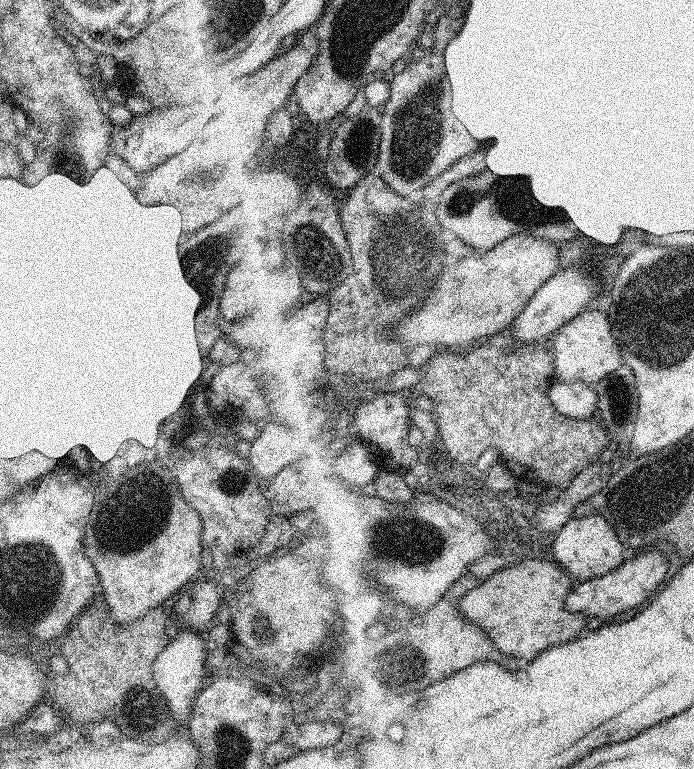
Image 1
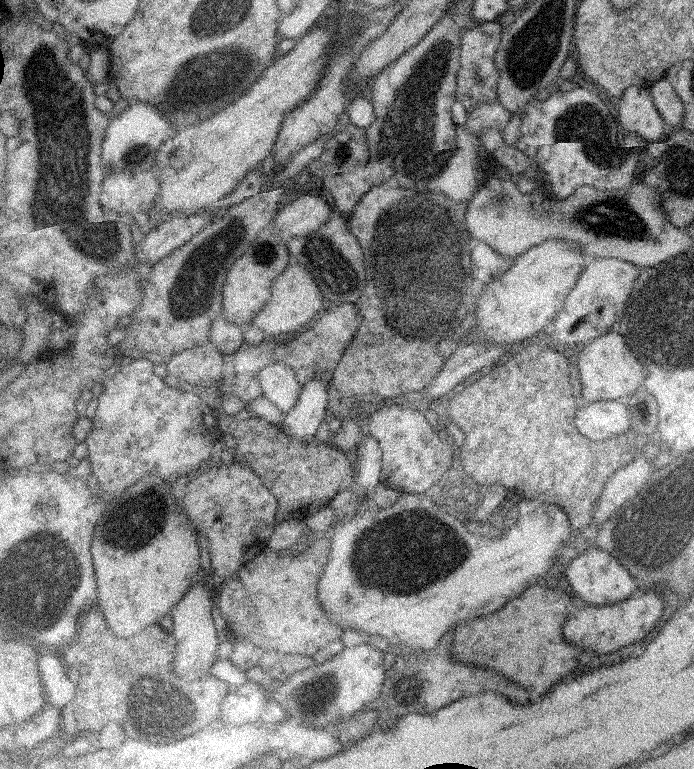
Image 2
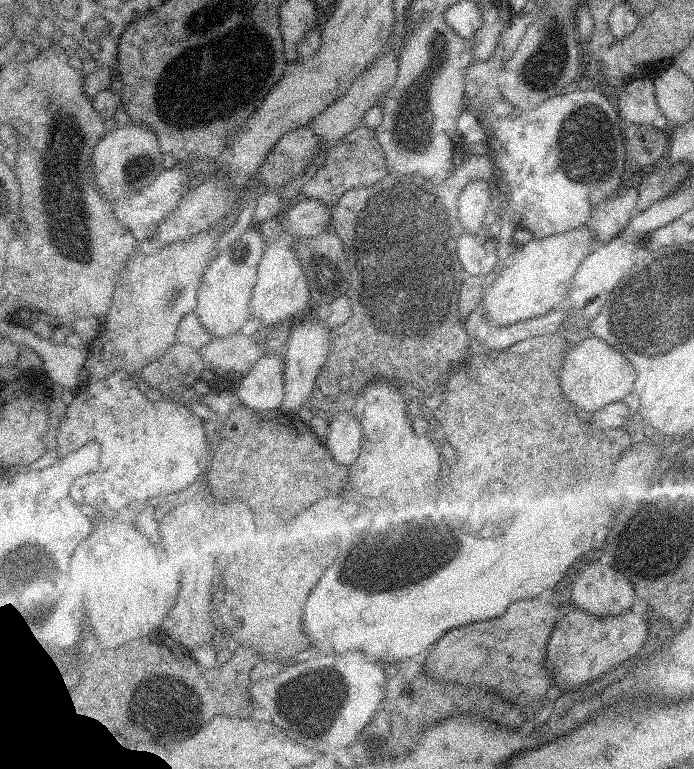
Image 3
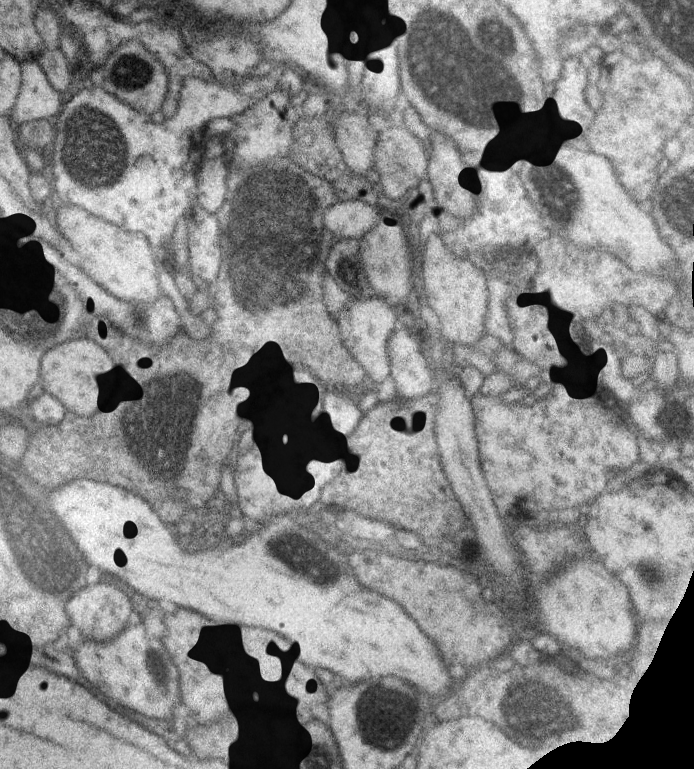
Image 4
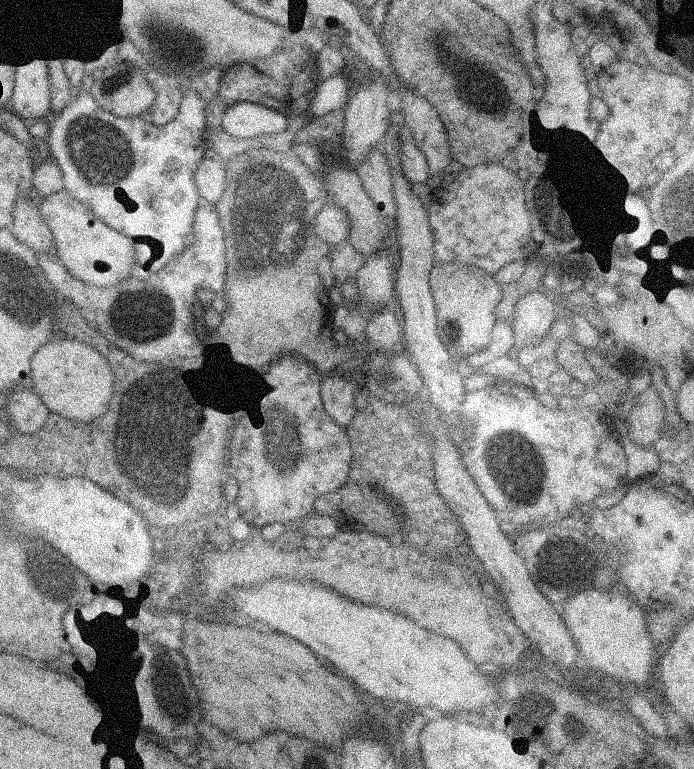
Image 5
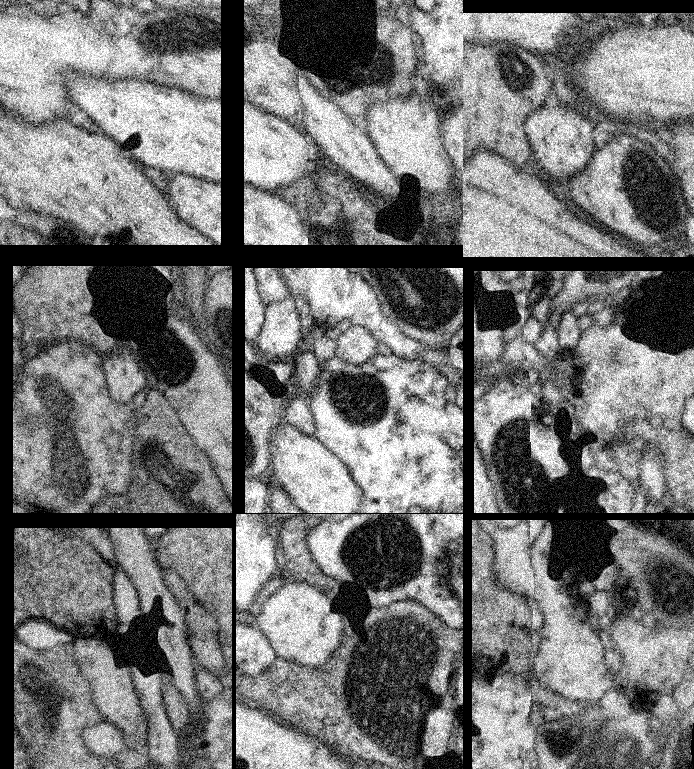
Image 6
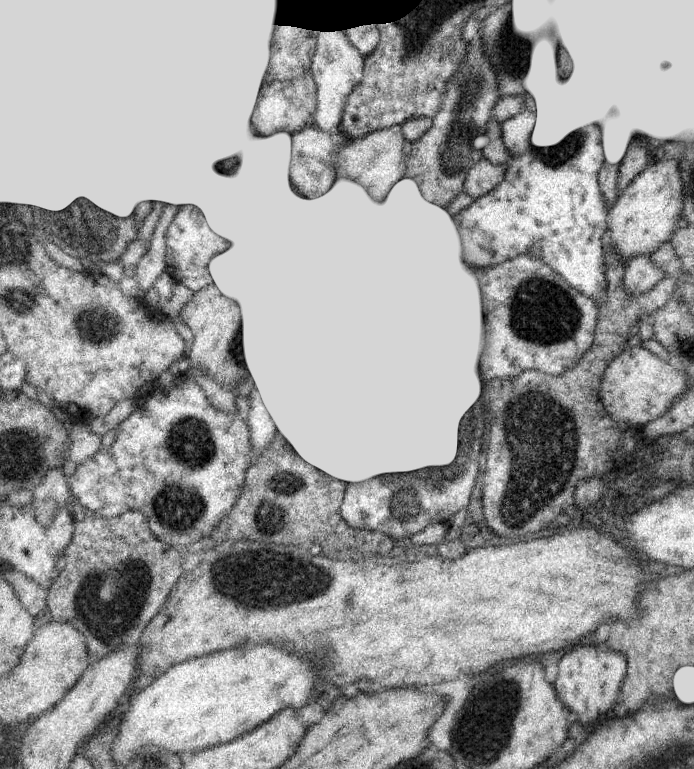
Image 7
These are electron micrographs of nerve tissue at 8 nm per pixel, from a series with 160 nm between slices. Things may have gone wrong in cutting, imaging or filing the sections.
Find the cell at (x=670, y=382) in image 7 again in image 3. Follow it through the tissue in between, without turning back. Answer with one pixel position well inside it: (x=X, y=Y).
(x=596, y=375)

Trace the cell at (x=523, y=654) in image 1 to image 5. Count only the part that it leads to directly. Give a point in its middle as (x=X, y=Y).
(x=249, y=684)

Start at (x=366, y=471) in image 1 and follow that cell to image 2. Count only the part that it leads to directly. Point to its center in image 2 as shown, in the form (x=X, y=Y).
(x=370, y=456)

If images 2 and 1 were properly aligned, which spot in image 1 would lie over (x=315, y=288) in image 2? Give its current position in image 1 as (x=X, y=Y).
(x=305, y=269)

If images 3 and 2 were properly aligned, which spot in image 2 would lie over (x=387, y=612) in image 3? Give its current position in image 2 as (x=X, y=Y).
(x=389, y=613)

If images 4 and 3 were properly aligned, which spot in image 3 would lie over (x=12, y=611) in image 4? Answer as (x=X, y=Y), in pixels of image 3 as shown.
(x=692, y=609)

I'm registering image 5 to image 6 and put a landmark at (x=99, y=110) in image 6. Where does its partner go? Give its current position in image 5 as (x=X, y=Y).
(x=341, y=651)

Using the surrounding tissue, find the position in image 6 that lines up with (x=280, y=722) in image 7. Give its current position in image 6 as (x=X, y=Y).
(x=171, y=181)

